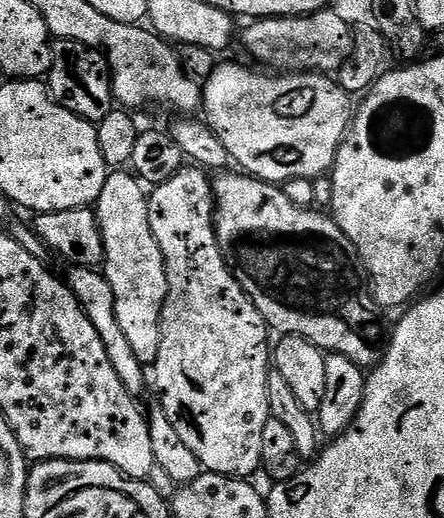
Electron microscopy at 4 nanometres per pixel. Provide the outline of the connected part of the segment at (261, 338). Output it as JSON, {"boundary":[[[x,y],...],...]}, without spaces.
{"boundary":[[[183,168],[171,176],[163,184],[152,187],[148,195],[149,200],[149,219],[151,220],[151,232],[155,232],[155,240],[165,257],[165,271],[167,272],[167,300],[163,304],[161,313],[161,339],[159,340],[159,356],[151,364],[151,374],[157,377],[157,390],[161,393],[159,405],[163,412],[167,412],[167,420],[171,420],[171,428],[179,432],[183,444],[199,456],[202,467],[208,473],[222,474],[228,478],[240,478],[242,480],[252,479],[253,473],[261,470],[261,453],[263,452],[263,424],[267,424],[269,416],[269,405],[267,404],[267,376],[271,369],[271,331],[269,325],[263,320],[259,308],[243,292],[243,288],[237,283],[237,275],[229,269],[225,263],[225,257],[221,251],[221,246],[217,243],[217,233],[213,231],[213,212],[215,203],[213,200],[213,182],[210,175],[201,168]]]}

